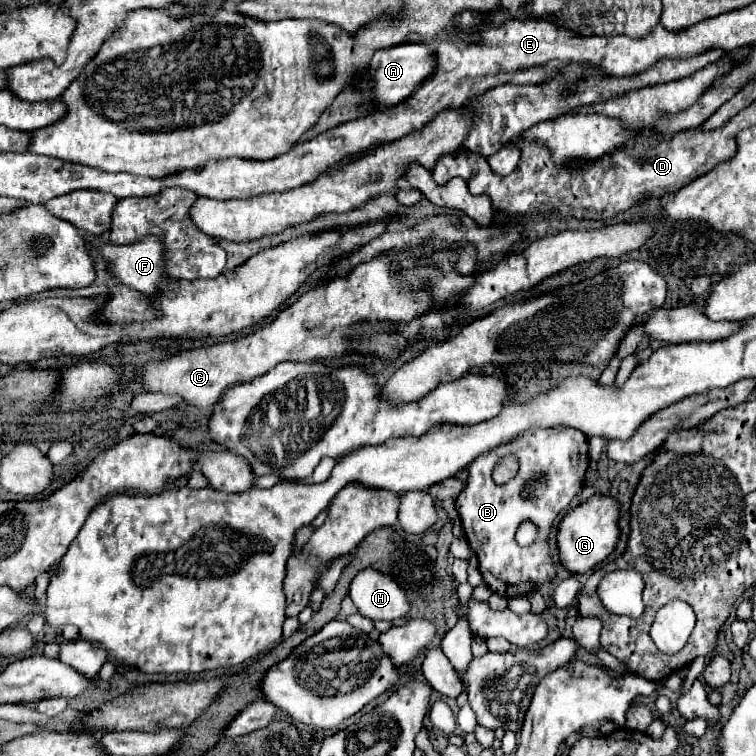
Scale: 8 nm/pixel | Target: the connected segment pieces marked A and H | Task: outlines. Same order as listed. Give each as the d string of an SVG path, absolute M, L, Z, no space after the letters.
M402 43L390 49L378 49L372 57L372 93L380 105L396 105L404 101L432 71L436 71L436 53L428 45L420 43Z
M364 569L354 577L350 597L358 613L372 621L392 621L406 617L410 611L404 589L390 575L376 569Z

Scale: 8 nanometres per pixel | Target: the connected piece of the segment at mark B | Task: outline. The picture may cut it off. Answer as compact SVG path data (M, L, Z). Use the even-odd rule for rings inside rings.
M536 427L512 443L480 455L468 467L466 487L456 499L456 509L466 539L480 561L480 573L498 595L526 595L536 585L540 587L554 579L556 571L548 553L548 533L558 513L580 493L588 463L588 437L582 431L572 427ZM508 453L518 455L520 471L506 485L496 485L492 481L492 469ZM524 521L538 527L538 537L530 547L520 547L514 539L516 529Z

